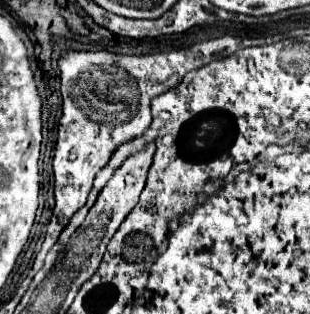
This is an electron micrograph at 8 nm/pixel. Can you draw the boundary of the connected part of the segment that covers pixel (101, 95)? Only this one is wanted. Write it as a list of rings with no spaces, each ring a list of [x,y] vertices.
[[[284,35],[271,37],[219,37],[219,39],[211,39],[211,41],[203,41],[197,43],[193,47],[187,49],[175,49],[175,51],[167,51],[167,53],[155,53],[155,55],[141,55],[141,57],[131,57],[131,55],[113,55],[107,51],[81,51],[81,53],[65,53],[59,61],[59,69],[61,69],[61,97],[63,97],[63,117],[65,121],[59,121],[59,133],[57,133],[57,145],[55,145],[55,157],[53,157],[53,173],[55,173],[55,209],[47,227],[47,235],[43,241],[43,247],[35,259],[33,271],[39,271],[43,265],[43,259],[47,255],[47,251],[53,247],[53,243],[57,241],[59,233],[63,231],[63,227],[69,223],[71,215],[85,205],[87,195],[91,191],[93,185],[93,177],[95,173],[99,173],[99,169],[103,169],[110,159],[113,149],[117,149],[117,145],[121,145],[123,141],[129,141],[133,137],[139,137],[151,123],[151,111],[149,111],[149,101],[165,91],[177,86],[181,83],[183,75],[187,71],[199,69],[203,65],[207,65],[209,61],[213,61],[213,57],[229,57],[237,50],[243,47],[262,46],[264,44],[273,43],[279,38],[285,38]]]

